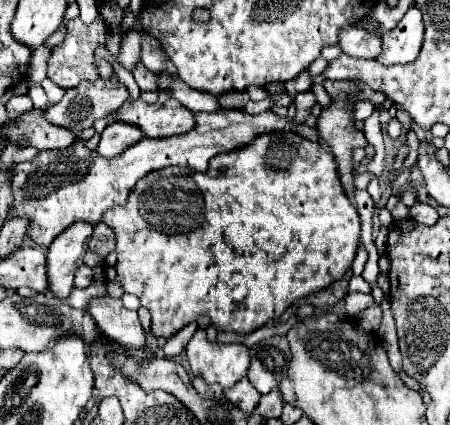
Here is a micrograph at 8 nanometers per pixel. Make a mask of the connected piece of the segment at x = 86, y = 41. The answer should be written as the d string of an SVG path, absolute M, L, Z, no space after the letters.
M79 18L71 20L67 24L67 36L65 40L53 48L53 54L51 54L51 60L49 60L49 68L47 68L47 76L63 90L69 90L69 88L75 88L77 84L81 82L93 82L99 78L99 68L95 66L95 60L93 60L93 52L97 48L97 44L103 44L105 42L105 34L107 34L107 24L103 18L99 18L95 24L91 26L85 26Z

